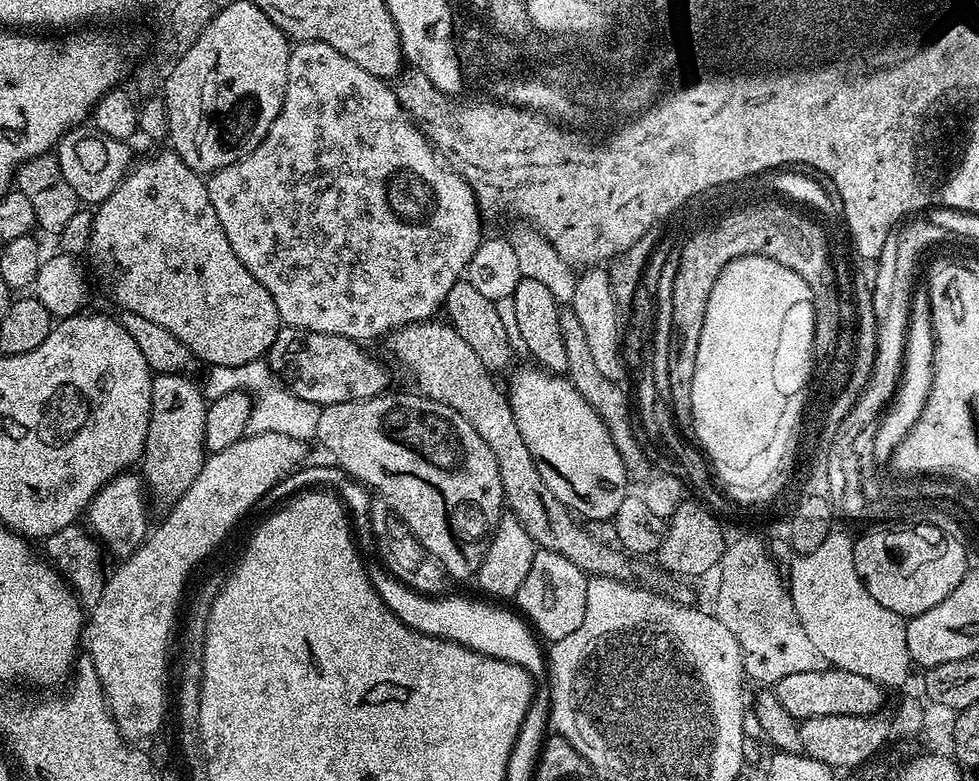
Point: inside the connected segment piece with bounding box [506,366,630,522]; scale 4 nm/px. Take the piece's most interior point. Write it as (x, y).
(570, 445)

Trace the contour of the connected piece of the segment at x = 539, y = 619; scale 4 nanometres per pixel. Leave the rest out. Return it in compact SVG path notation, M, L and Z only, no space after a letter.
M537 548L530 562L530 571L526 573L526 582L522 582L514 598L514 604L517 604L515 607L527 617L531 627L545 641L548 639L548 642L555 642L566 638L566 634L574 634L574 630L582 626L582 618L586 614L588 582L589 577L578 566L574 566L570 558L562 558L562 554L554 554L554 550Z

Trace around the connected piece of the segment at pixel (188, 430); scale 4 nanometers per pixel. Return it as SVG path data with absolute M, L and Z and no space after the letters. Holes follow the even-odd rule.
M162 372L152 378L152 409L148 437L144 443L142 480L147 491L156 495L164 510L175 504L177 498L198 478L206 459L204 431L208 404L201 385L188 374ZM152 491L152 492L151 492Z

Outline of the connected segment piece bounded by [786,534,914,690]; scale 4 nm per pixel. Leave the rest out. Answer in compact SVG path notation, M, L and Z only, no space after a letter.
M829 534L818 550L805 556L797 555L792 569L786 572L788 591L792 593L794 610L802 622L802 630L806 630L810 642L818 646L822 658L826 658L831 667L850 670L850 674L862 674L864 678L870 678L891 690L906 683L908 675L914 671L912 655L906 642L906 620L894 610L886 610L882 602L868 593L854 566L853 543L854 540L850 538L836 540Z

